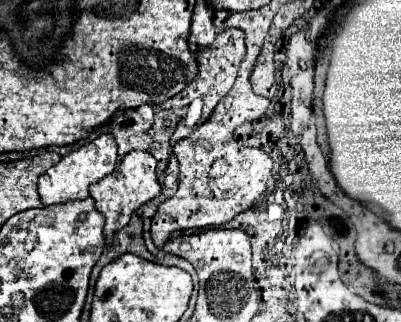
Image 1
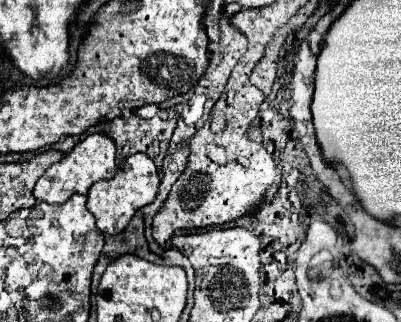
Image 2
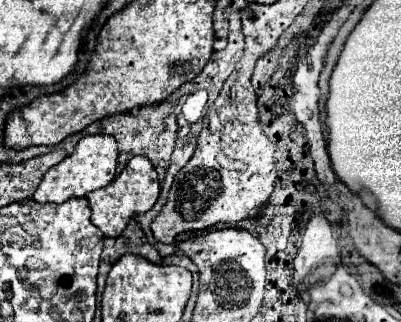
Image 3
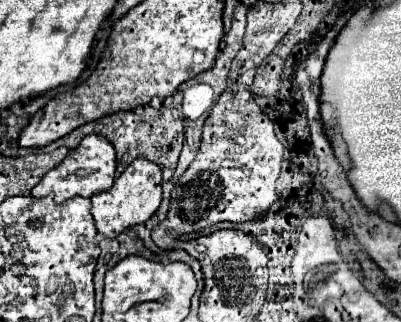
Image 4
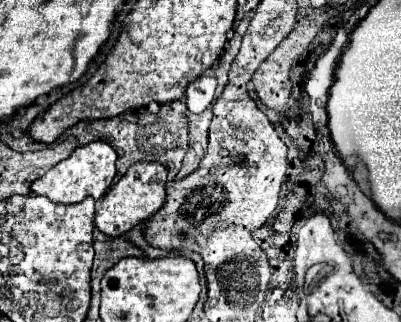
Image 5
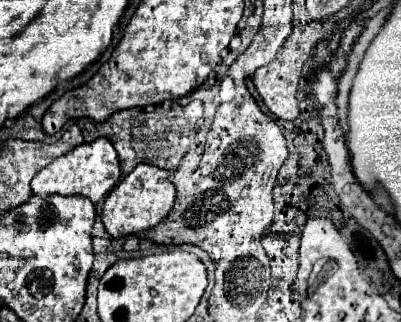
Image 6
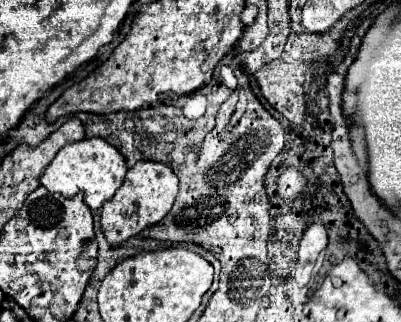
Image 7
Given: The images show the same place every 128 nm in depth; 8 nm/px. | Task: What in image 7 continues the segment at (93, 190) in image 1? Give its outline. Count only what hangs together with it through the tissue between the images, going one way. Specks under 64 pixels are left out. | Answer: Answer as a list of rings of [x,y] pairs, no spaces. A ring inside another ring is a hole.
[[[148,160],[136,162],[136,166],[128,170],[116,194],[102,206],[100,226],[104,230],[106,240],[116,246],[128,240],[130,236],[140,234],[144,228],[158,224],[170,212],[176,194],[178,194],[178,178],[166,164],[148,162]]]

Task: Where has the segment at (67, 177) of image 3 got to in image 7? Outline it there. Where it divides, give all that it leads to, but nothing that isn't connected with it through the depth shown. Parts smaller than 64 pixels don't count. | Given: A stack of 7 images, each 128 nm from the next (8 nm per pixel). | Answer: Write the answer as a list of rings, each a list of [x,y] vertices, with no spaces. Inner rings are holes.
[[[86,138],[60,148],[58,156],[46,166],[44,174],[40,176],[40,184],[46,190],[58,192],[66,198],[84,192],[86,204],[92,210],[98,210],[118,190],[118,186],[126,176],[126,170],[128,170],[126,160],[114,146],[110,146],[104,138]]]

